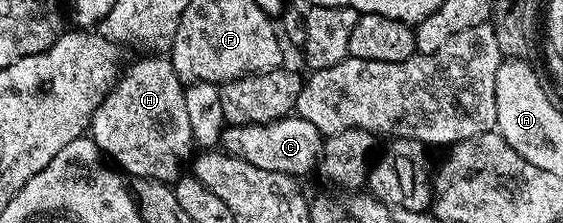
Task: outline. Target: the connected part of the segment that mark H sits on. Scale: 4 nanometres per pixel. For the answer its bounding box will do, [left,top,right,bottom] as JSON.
[89,55,193,182]

